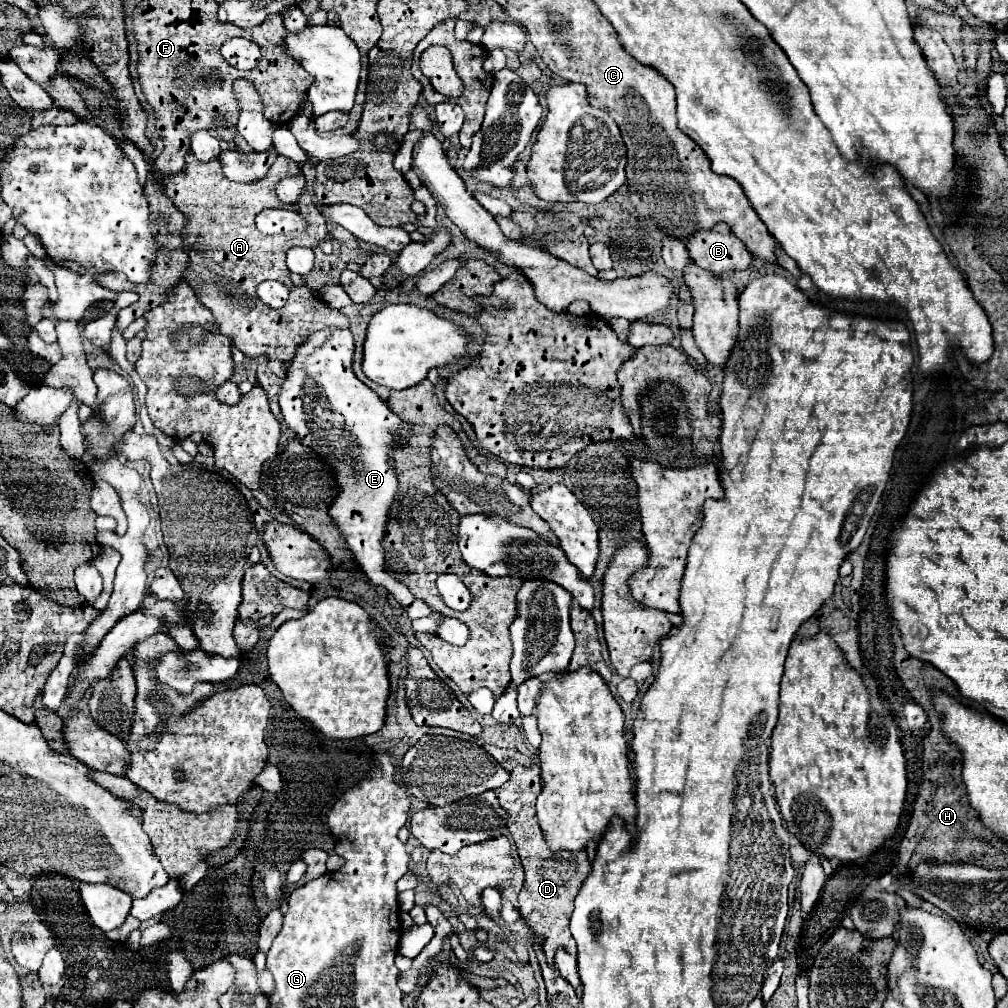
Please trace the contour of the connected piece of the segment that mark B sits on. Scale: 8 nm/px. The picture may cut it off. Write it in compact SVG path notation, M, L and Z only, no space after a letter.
M723 224L713 230L699 230L687 240L687 250L699 268L715 276L747 270L751 264L751 254L743 242L739 242L739 238L731 234L729 226Z

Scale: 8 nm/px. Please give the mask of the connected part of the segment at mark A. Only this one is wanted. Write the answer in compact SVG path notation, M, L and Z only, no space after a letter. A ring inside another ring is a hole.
M187 154L187 170L163 178L165 194L191 222L191 226L187 226L183 232L183 238L189 242L185 246L191 248L191 262L185 274L185 282L193 288L203 306L213 312L219 330L233 340L235 348L239 348L249 358L267 356L283 364L289 364L295 358L295 352L309 338L309 334L327 327L350 327L346 316L319 302L319 298L309 296L305 288L291 290L289 300L281 310L265 306L257 296L257 286L265 280L279 280L285 286L291 286L289 268L285 264L285 252L291 246L315 248L327 236L325 218L315 208L309 192L301 196L301 204L284 204L277 198L275 188L283 176L289 174L301 174L301 168L289 158L277 158L267 178L255 184L239 184L223 176L219 162L207 164L199 162L193 154ZM266 208L303 212L305 218L311 220L311 228L293 236L265 236L255 228L255 216Z

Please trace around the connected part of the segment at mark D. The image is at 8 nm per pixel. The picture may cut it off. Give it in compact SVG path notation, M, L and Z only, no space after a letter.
M517 766L511 770L511 778L495 790L499 804L507 810L511 822L509 822L509 834L513 836L517 844L517 852L521 858L521 864L525 868L525 884L519 892L519 912L525 924L531 928L533 934L543 936L543 952L547 956L549 966L555 966L555 952L563 948L569 954L577 954L575 940L569 932L569 918L573 914L573 902L579 894L583 882L587 880L591 872L591 864L585 852L579 854L551 854L539 822L535 814L535 800L541 792L541 776L539 766Z

